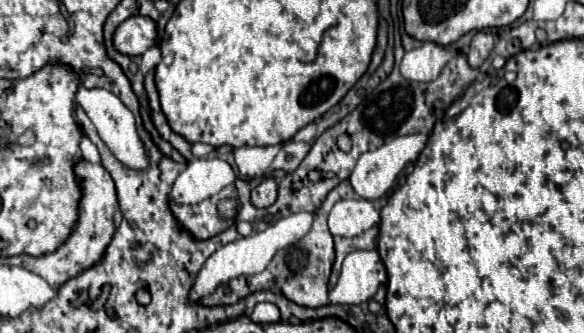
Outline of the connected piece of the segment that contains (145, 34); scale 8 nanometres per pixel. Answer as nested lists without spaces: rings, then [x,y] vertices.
[[[130,16],[124,20],[116,34],[114,34],[114,46],[128,56],[140,56],[150,46],[154,46],[158,36],[158,26],[152,18],[146,16]]]

